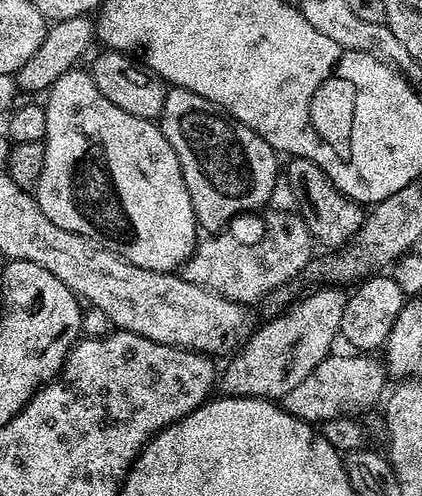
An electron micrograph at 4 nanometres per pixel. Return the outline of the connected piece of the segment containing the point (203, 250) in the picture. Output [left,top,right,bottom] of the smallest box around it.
[183,212,314,307]

